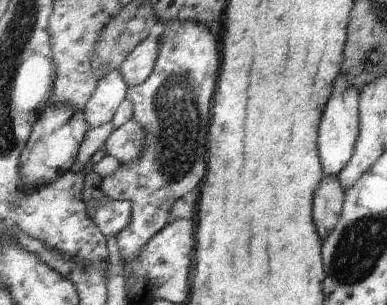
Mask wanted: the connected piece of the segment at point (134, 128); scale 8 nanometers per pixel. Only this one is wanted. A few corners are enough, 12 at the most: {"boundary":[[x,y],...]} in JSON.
{"boundary":[[133,119],[114,130],[105,150],[120,163],[135,160],[145,140]]}

